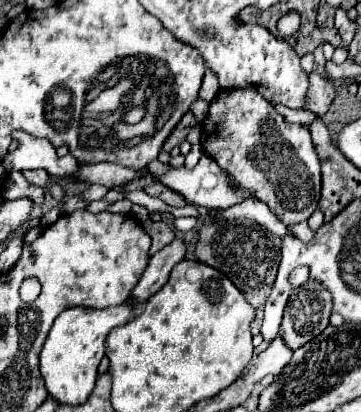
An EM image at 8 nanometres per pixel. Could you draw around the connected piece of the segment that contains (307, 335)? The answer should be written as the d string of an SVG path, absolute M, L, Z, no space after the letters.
M306 283L294 289L282 319L282 339L290 349L306 345L328 327L330 313L330 293L322 285Z

